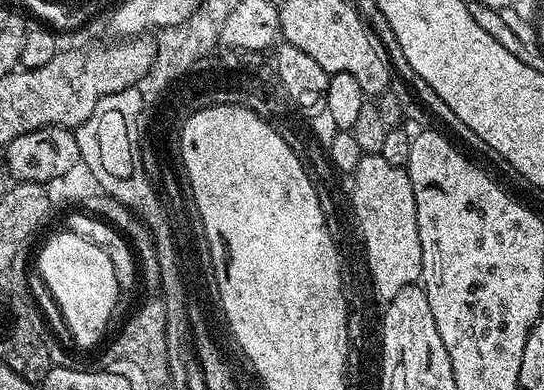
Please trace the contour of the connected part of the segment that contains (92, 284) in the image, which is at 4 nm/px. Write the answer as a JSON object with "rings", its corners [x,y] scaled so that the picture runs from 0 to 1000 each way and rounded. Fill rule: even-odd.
{"rings":[[[110,587],[79,623],[72,644],[72,705],[90,731],[105,782],[112,782],[112,805],[127,833],[138,890],[175,890],[189,869],[197,836],[204,828],[204,805],[219,777],[222,738],[208,700],[208,669],[171,618],[142,608],[142,597]]]}

